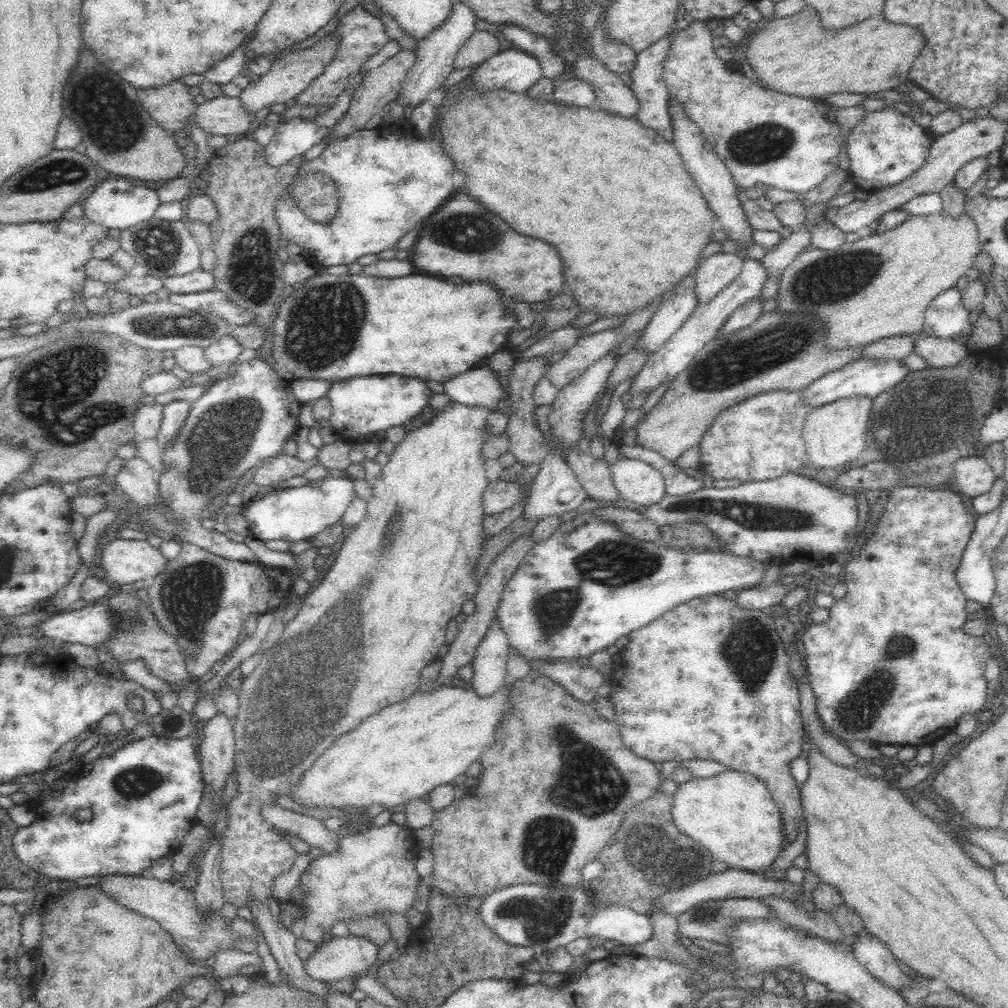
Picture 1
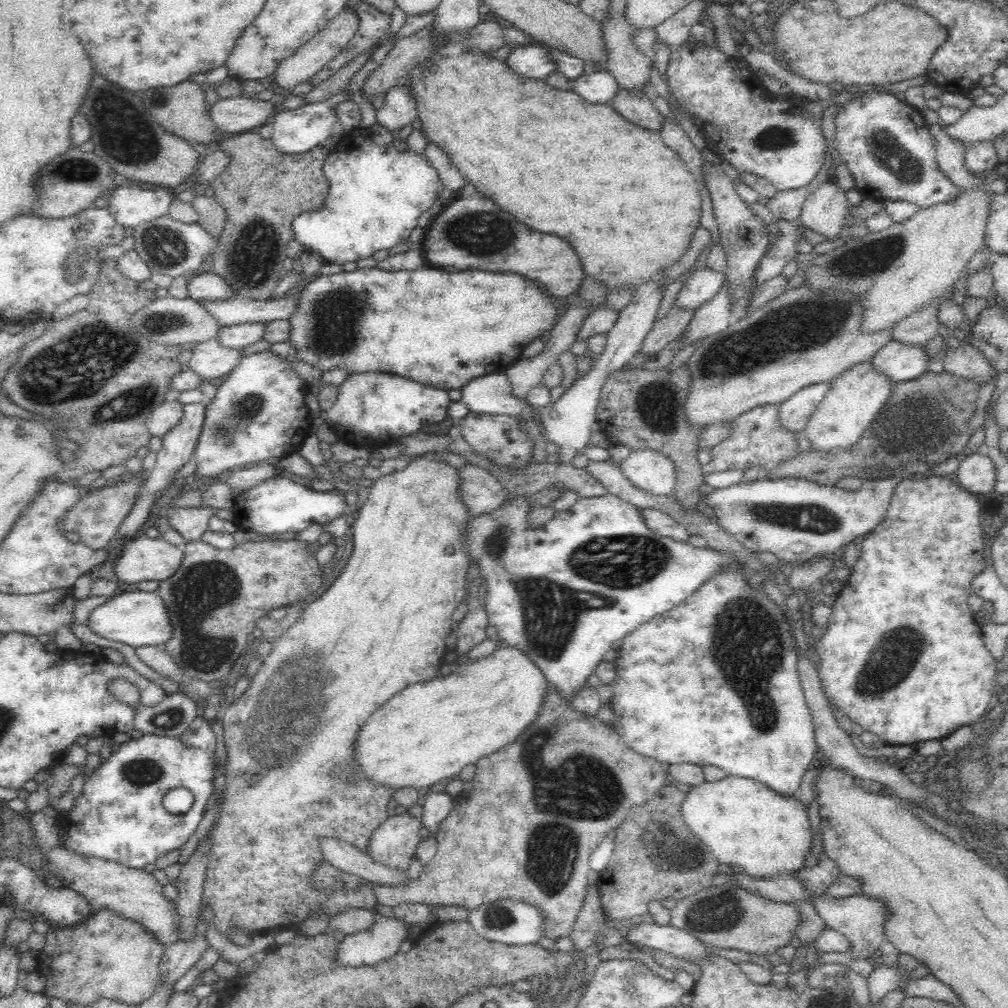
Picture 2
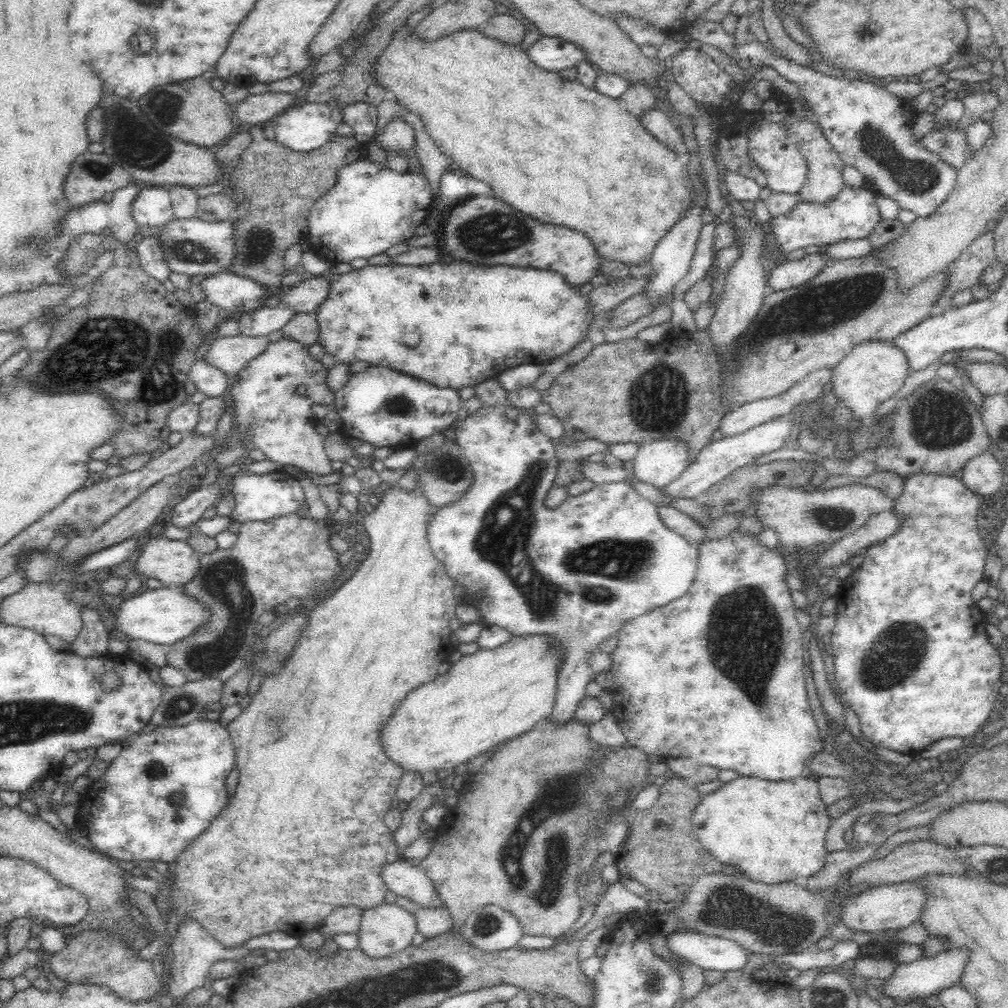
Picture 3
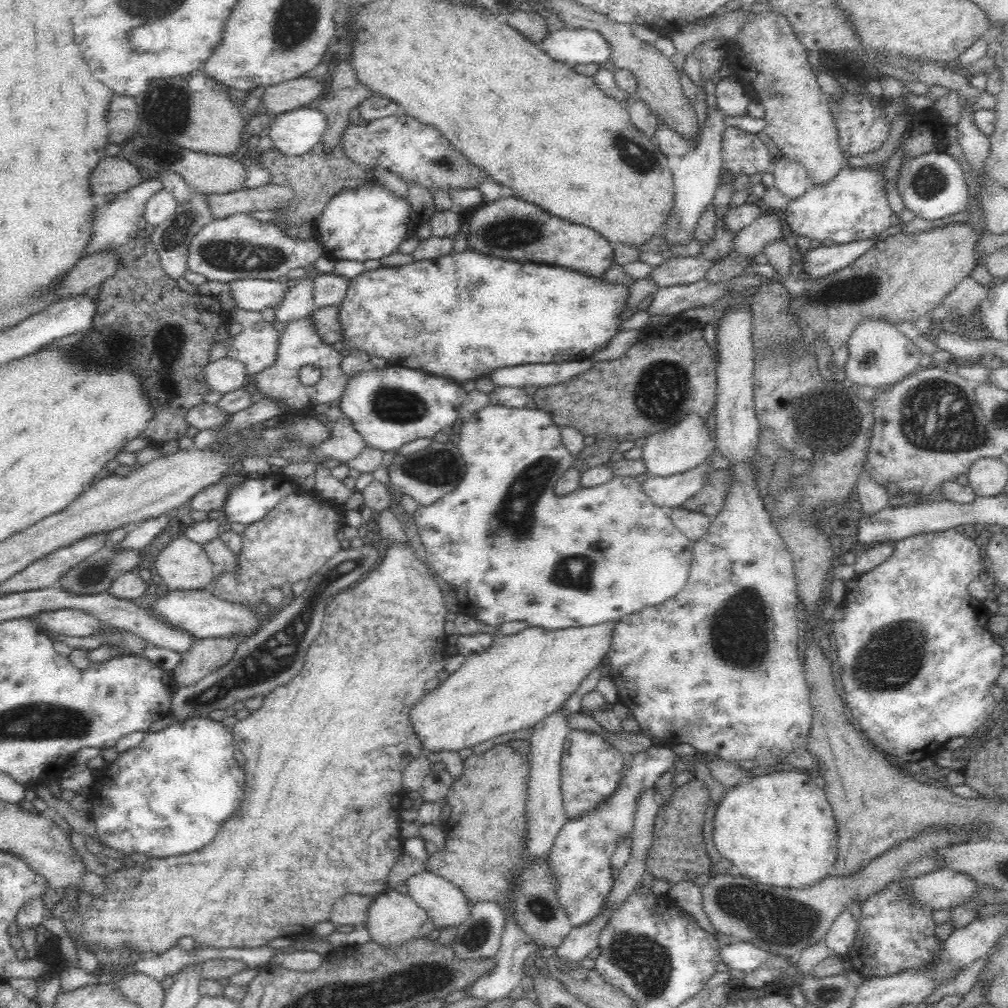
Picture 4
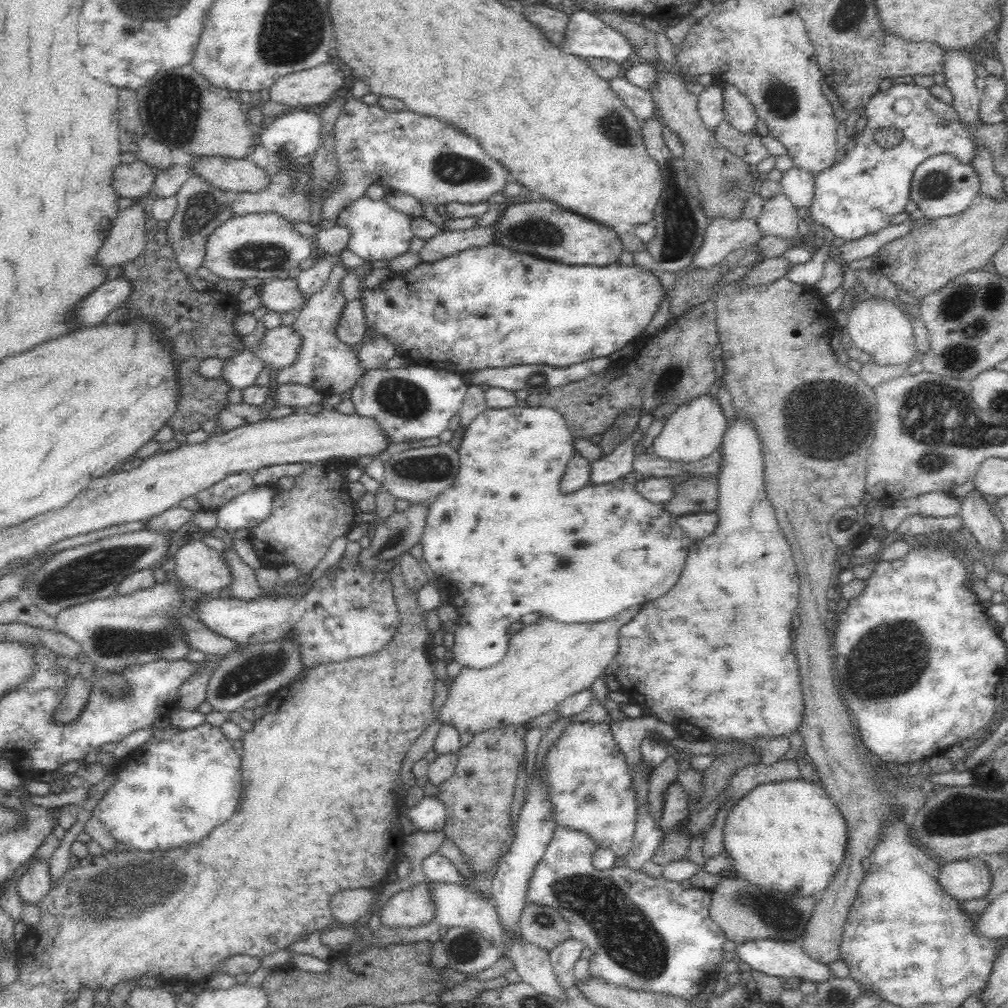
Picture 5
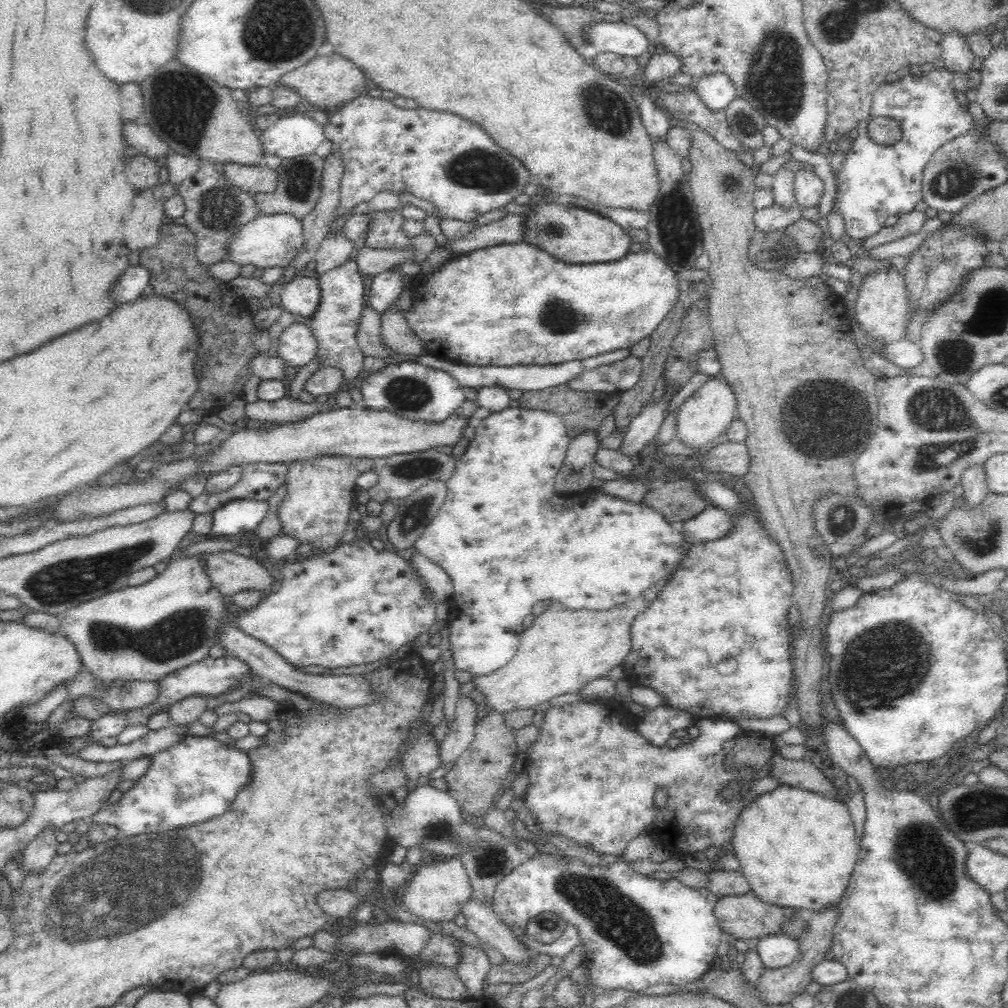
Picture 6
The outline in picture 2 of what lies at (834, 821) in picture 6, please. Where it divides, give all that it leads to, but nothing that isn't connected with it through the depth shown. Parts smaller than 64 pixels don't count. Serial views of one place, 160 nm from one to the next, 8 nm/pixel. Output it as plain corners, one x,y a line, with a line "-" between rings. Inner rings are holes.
729,775
718,782
702,782
686,793
680,812
686,827
710,849
718,862
727,864
736,872
746,873
750,877
794,874
794,871
812,864
810,850
813,831
808,808
797,797
778,795
756,780

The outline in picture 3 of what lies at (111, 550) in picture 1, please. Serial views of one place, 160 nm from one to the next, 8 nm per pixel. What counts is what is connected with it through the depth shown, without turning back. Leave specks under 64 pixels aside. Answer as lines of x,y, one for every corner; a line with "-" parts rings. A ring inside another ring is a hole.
150,538
135,560
136,574
158,578
162,584
184,584
198,572
199,554
186,541

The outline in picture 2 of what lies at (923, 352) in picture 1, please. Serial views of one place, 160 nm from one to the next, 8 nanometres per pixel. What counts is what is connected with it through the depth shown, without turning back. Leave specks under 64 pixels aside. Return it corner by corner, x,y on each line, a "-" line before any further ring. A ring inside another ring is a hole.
961,343
958,348
948,348
943,366
946,372
975,380
983,384
988,379
997,379
998,371
992,367
985,354
972,345

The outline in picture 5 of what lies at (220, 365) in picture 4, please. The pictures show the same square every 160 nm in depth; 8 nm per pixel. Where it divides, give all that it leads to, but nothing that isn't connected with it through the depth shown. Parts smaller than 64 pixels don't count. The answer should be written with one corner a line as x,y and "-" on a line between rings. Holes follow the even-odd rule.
246,348
240,354
224,360
220,376
231,388
243,389
254,385
258,373
262,369
262,360

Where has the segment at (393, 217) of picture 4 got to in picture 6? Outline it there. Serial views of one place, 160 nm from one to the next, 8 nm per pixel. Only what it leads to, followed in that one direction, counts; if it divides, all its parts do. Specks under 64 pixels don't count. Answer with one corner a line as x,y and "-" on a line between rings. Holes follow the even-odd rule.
399,210
374,211
367,215
369,221
365,230
364,247
400,250
408,248
408,244
411,244
411,238
406,236
402,229
404,217

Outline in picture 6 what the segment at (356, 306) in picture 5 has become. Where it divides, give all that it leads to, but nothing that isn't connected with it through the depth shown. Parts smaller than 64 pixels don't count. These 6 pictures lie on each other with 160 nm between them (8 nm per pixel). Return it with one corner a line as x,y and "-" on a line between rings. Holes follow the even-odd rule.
366,305
362,310
362,318
360,318
358,326
358,345
365,356
375,356
376,358
384,358
388,356
395,356
382,341
380,341
381,328
381,314
375,312
371,307

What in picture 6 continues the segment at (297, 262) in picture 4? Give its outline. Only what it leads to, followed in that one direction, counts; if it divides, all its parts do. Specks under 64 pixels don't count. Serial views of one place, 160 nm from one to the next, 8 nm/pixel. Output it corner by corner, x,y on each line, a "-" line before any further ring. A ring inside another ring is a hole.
286,213
260,215
240,226
239,231
234,233
229,240
225,260
230,260
240,267
250,265
256,269
288,268
302,244
304,244
303,224
295,216

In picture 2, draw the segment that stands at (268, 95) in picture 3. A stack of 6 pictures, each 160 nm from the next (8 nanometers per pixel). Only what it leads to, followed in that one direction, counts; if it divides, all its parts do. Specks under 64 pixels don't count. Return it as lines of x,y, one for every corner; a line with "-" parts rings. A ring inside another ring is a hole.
240,96
220,99
210,110
210,117
220,133
245,133
270,121
272,101
253,100

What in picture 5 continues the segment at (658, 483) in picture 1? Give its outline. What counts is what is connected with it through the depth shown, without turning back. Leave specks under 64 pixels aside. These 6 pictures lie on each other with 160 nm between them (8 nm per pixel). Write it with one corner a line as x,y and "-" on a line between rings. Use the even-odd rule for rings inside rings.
707,394
696,396
689,402
682,404
673,416
667,419
662,431
653,440
653,453
659,458
670,462
696,462
721,446
723,432
726,430
728,419
714,399

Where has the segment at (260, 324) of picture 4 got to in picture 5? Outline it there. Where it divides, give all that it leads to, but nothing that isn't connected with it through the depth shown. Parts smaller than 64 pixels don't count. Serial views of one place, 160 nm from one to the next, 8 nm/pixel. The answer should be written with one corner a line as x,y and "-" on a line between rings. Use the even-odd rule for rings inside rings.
280,326
266,330
262,344
250,350
263,362
263,368
271,370
289,367
300,352
302,337
292,327

